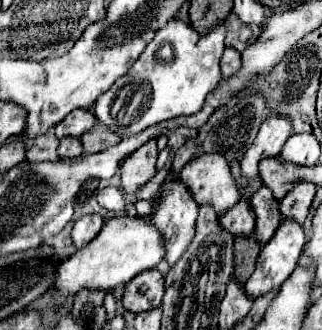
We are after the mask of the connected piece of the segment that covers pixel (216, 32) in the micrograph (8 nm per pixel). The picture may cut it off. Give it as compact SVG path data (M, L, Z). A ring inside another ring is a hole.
M178 19L168 21L168 25L164 29L160 29L156 33L156 37L152 39L152 43L146 47L148 53L142 53L142 57L136 61L136 65L140 65L140 69L132 71L132 75L138 75L138 79L134 77L134 81L144 81L152 87L152 99L150 99L148 109L144 109L140 113L140 117L136 121L132 121L130 125L120 125L120 121L114 119L110 113L112 103L114 103L112 89L110 89L96 101L96 117L108 129L112 129L120 135L136 135L142 129L148 129L152 125L198 113L204 107L206 95L210 95L220 83L220 59L226 49L224 37L226 37L224 23L214 25L206 33L198 33L190 23L184 23ZM162 43L172 43L172 47L174 47L174 61L170 61L168 65L160 65L156 59L156 53L162 47ZM144 67L148 67L148 69L144 69Z

